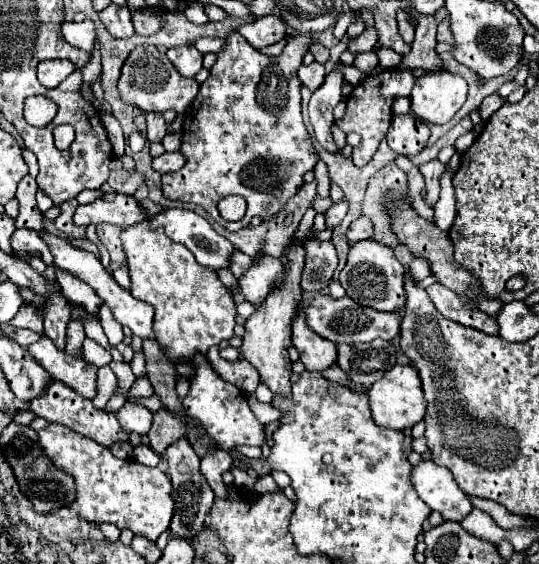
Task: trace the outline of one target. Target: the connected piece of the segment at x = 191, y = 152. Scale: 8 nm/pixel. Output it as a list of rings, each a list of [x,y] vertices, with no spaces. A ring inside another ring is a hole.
[[[237,31],[229,33],[227,45],[217,55],[209,79],[201,83],[197,97],[183,115],[181,153],[187,157],[187,163],[179,171],[167,173],[161,179],[161,187],[167,199],[197,203],[221,225],[227,225],[227,221],[223,221],[219,215],[217,201],[227,195],[243,195],[249,211],[241,221],[231,223],[231,231],[247,227],[253,217],[269,219],[279,213],[303,185],[303,173],[313,169],[319,159],[309,133],[305,133],[301,117],[301,83],[297,79],[297,69],[303,63],[303,55],[309,51],[314,40],[300,34],[287,36],[286,40],[283,52],[279,56],[270,57],[253,49]]]

